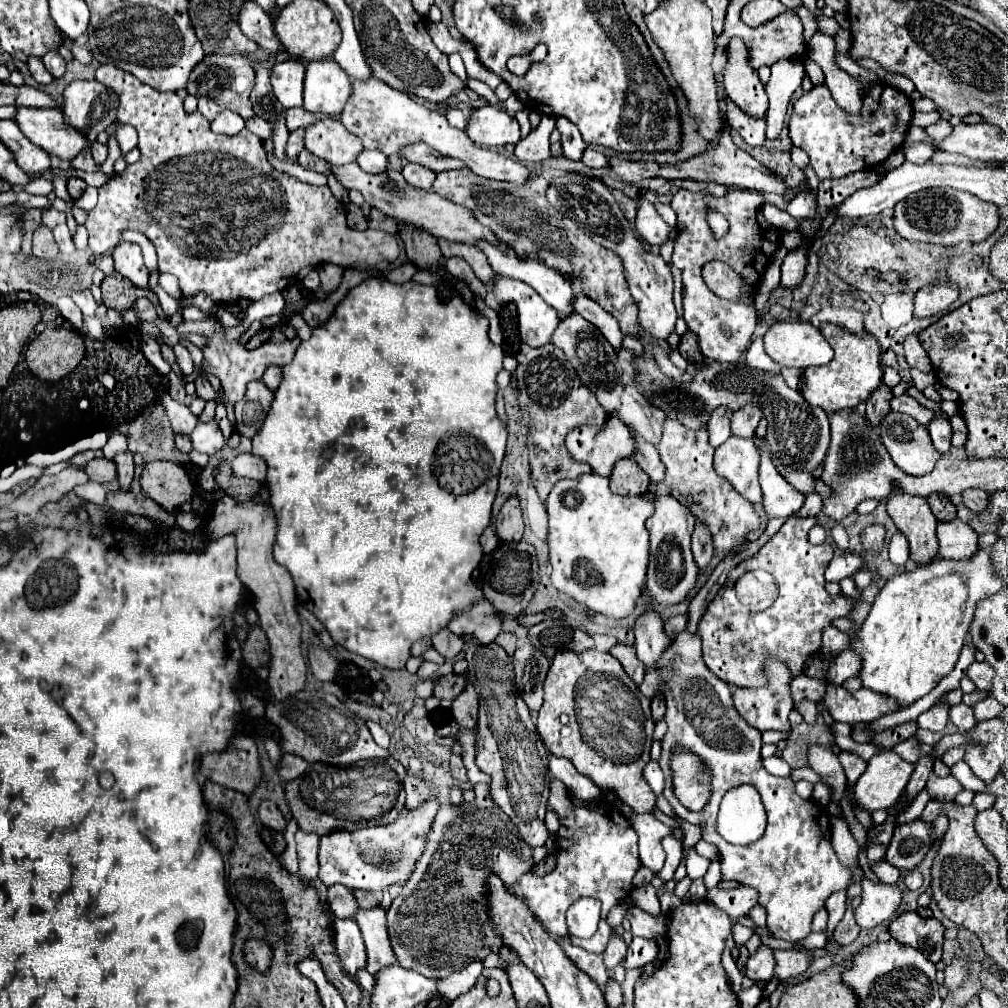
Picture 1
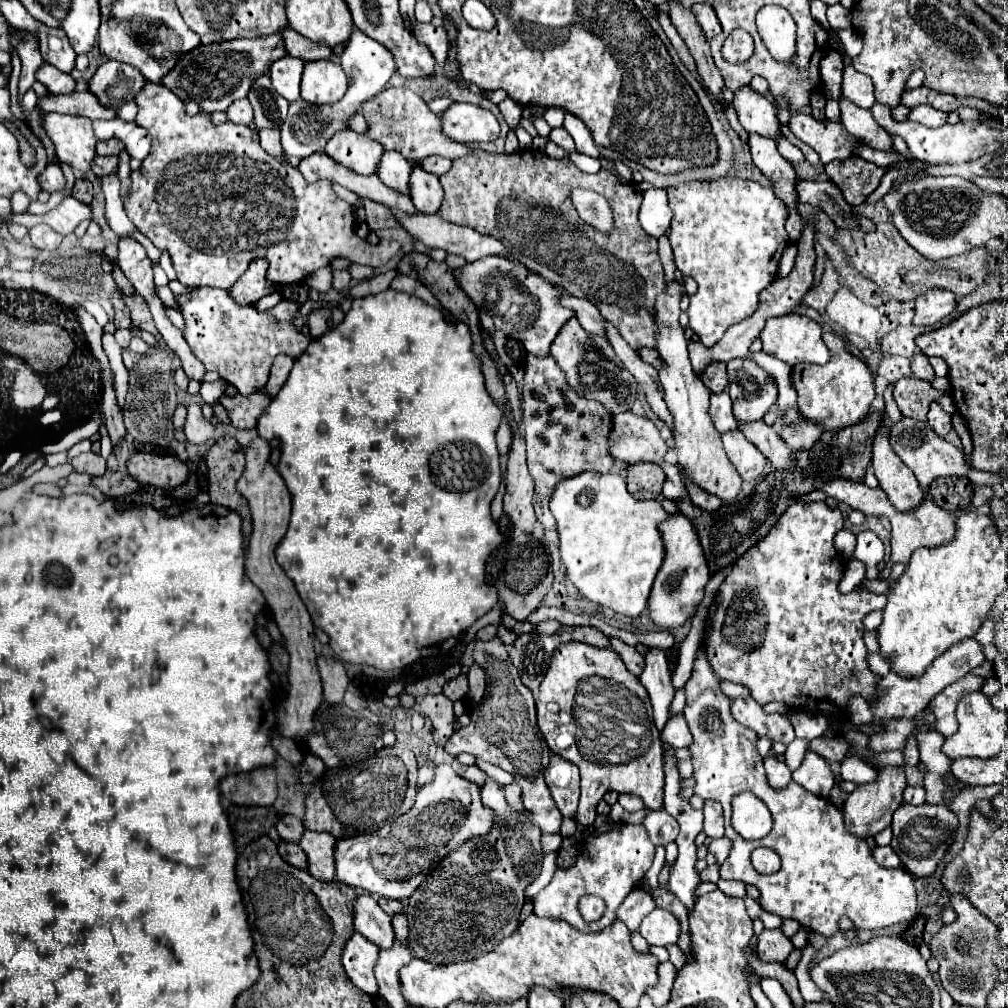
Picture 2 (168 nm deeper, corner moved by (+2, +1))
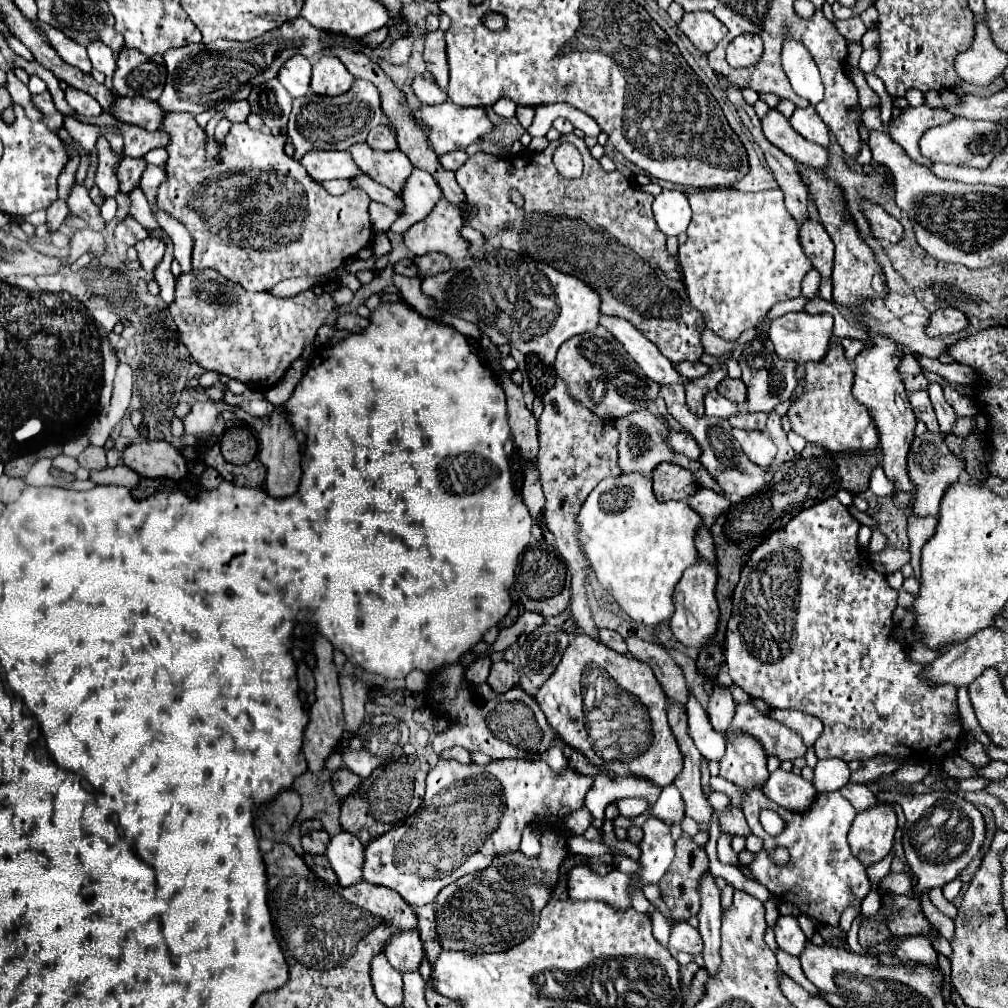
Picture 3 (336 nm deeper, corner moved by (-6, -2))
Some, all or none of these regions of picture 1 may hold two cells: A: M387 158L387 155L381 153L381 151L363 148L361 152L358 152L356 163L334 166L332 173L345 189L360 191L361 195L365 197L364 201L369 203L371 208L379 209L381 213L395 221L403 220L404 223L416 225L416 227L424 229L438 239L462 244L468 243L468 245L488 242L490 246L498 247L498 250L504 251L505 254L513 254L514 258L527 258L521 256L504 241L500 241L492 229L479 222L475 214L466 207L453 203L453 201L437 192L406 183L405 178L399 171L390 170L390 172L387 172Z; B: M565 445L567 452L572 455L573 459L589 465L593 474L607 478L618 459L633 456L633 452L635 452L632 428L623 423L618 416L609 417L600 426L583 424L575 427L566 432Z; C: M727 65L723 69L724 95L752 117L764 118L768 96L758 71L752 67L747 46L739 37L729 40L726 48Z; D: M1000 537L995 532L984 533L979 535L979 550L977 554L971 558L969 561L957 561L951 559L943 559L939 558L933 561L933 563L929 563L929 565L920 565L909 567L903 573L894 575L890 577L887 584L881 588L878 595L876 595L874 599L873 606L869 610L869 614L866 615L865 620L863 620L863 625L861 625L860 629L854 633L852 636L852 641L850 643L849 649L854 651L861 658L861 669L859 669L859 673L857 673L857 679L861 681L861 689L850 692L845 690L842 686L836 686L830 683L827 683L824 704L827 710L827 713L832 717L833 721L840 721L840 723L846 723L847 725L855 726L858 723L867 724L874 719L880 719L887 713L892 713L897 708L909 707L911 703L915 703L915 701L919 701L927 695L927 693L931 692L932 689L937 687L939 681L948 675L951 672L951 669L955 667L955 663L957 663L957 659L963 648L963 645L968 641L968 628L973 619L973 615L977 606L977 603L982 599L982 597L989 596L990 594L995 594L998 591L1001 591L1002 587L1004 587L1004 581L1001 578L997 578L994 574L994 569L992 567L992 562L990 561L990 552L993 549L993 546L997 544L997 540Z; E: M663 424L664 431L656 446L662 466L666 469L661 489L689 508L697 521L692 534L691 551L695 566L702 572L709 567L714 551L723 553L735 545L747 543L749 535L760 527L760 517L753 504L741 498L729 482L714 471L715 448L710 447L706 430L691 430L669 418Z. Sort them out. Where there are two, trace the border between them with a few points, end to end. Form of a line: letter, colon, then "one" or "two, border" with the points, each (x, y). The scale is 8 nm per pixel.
A: two, border (355, 164), (369, 173), (386, 171)
B: one
C: one
D: two, border (861, 688), (869, 689), (884, 697), (888, 697), (895, 707)
E: two, border (697, 521), (709, 532), (714, 550)

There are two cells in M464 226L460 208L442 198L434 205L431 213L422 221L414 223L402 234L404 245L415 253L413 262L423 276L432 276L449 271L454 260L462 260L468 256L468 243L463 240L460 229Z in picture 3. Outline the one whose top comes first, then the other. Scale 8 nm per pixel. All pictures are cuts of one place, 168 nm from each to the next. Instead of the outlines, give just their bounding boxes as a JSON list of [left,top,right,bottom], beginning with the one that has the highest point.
[[404,198,468,261],[413,252,452,276]]

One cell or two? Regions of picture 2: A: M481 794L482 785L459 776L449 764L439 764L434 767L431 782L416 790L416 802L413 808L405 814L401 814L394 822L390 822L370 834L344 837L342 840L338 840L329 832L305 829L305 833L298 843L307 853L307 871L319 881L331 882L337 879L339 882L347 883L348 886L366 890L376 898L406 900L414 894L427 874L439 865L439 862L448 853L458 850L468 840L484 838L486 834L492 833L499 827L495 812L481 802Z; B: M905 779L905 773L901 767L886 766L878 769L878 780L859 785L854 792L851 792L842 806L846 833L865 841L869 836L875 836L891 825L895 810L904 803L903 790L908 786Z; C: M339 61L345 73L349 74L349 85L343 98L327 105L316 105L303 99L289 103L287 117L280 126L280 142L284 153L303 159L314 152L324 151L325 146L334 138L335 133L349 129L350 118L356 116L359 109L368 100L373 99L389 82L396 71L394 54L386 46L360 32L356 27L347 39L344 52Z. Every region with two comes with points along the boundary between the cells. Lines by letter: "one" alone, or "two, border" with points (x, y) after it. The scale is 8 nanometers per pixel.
A: two, border (338, 840), (334, 845), (333, 853), (336, 878)
B: one
C: one

